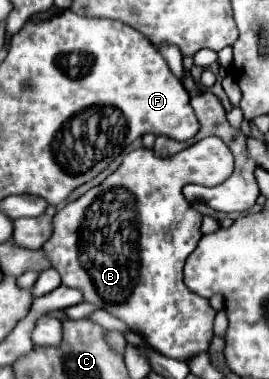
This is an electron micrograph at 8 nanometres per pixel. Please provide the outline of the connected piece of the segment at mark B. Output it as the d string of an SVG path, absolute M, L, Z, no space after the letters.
M218 137L196 141L170 159L156 157L152 149L134 149L124 157L120 167L108 175L108 179L88 189L82 197L70 201L54 215L52 235L42 245L42 251L48 255L52 267L60 273L62 285L80 289L84 293L84 301L124 321L130 331L142 335L142 339L158 353L188 363L192 357L208 349L216 311L206 297L192 293L182 281L184 261L196 249L202 237L202 213L198 213L186 201L182 187L186 183L213 187L222 183L232 171L232 153Z

